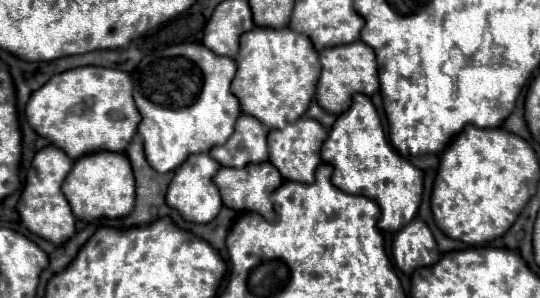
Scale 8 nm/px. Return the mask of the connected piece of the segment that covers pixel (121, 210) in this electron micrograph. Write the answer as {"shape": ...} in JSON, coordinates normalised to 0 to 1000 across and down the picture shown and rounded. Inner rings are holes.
{"shape":[[[172,510],[139,537],[131,577],[117,611],[117,651],[135,718],[154,745],[180,732],[228,732],[246,705],[250,685],[250,597],[243,544],[224,510]]]}

